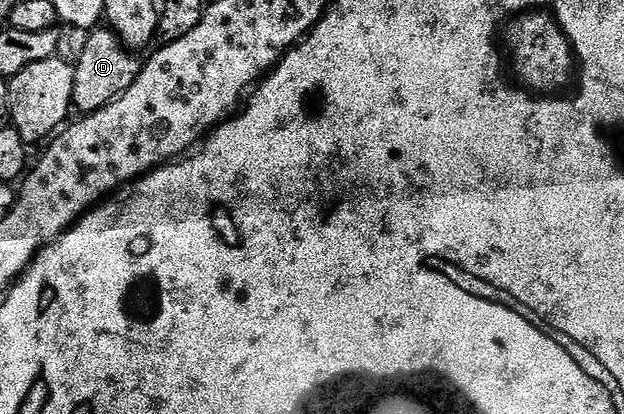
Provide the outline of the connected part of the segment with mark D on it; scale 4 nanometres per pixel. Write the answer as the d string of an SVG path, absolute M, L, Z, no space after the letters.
M96 28L86 35L83 47L79 50L79 59L74 59L75 75L73 76L73 100L72 107L80 115L92 114L101 108L108 106L110 102L116 102L118 98L137 80L141 69L141 58L138 53L132 52L123 45L123 41L109 28Z

